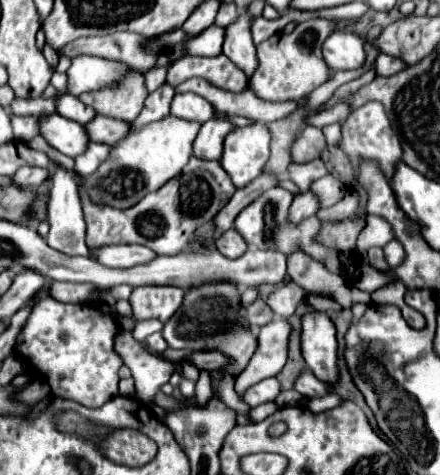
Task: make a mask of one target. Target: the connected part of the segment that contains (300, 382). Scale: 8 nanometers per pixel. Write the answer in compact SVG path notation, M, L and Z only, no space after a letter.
M307 368L295 378L293 390L297 390L305 398L319 398L327 394L327 386L321 380L317 380L317 376L313 376L313 372L309 372Z

